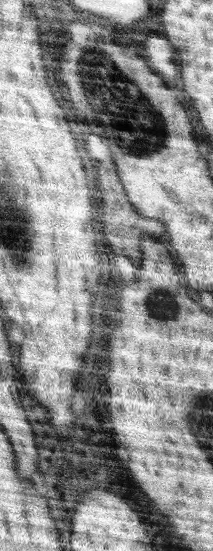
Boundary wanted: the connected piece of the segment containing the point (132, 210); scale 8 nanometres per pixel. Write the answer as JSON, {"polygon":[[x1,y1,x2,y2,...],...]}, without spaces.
{"polygon":[[108,158,106,162,102,162,100,166,100,174,102,174,102,188,104,188,104,208,100,218,105,224,105,234,107,241,110,242,110,246,114,246,114,249,118,252,124,252,126,256,132,256,137,261,143,261,144,251,142,248,142,238,145,235,150,234,158,238,164,234,164,223,160,220,144,216,130,200,126,190,126,185,120,178,118,172,118,166,112,158]]}

